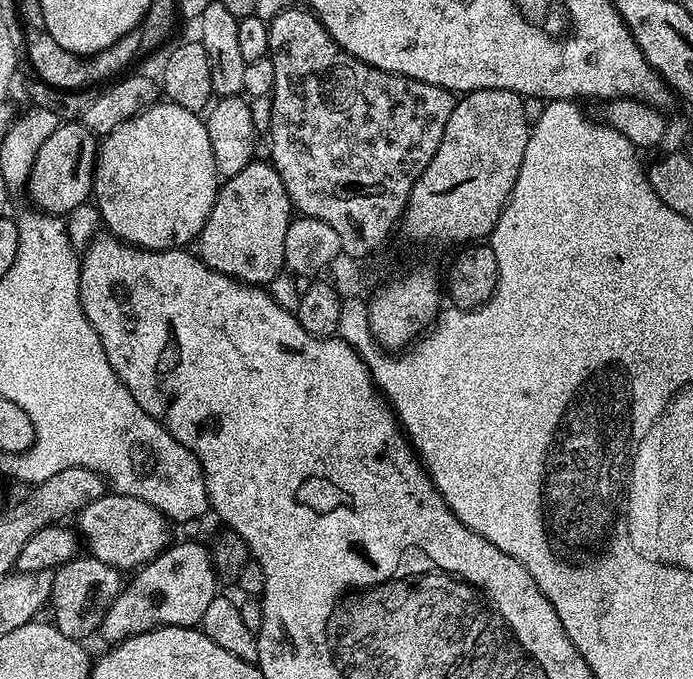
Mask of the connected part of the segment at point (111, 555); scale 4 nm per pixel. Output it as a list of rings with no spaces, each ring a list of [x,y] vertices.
[[[106,494],[102,498],[90,502],[90,506],[81,510],[74,522],[77,524],[75,527],[78,529],[83,543],[84,540],[88,543],[87,551],[90,555],[106,562],[106,566],[111,568],[139,569],[155,560],[170,544],[168,517],[163,516],[154,506],[150,506],[150,502],[133,496]]]

